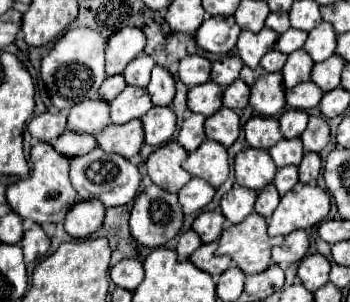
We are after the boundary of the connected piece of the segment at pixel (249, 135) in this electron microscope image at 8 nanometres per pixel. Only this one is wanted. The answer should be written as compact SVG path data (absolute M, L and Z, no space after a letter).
M256 115L248 119L248 123L244 125L244 133L246 133L246 143L250 147L260 147L260 149L270 149L282 139L278 119L274 117Z

